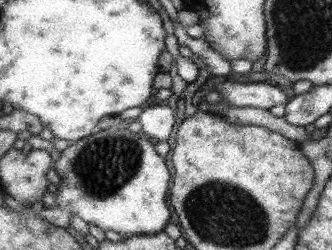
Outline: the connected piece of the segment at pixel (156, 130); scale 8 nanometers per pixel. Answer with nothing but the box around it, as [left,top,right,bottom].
[138,105,175,141]

